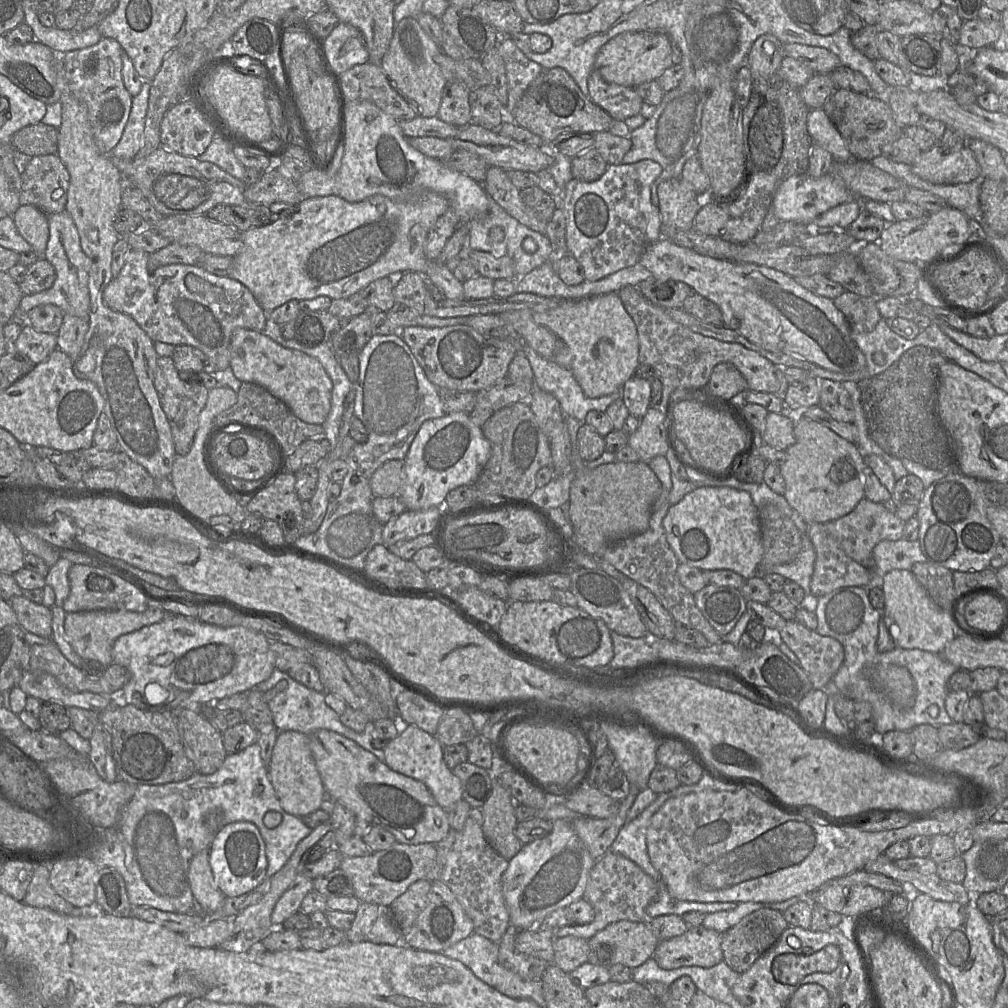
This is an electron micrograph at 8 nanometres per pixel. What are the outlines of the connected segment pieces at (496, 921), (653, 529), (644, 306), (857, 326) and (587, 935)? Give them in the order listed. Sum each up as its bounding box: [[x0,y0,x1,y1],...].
[[435,808,509,943],[601,456,723,644],[617,286,778,413],[832,291,882,332],[554,851,659,940]]

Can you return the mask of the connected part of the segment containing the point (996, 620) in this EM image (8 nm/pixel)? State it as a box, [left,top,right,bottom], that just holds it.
[964,595,1003,632]

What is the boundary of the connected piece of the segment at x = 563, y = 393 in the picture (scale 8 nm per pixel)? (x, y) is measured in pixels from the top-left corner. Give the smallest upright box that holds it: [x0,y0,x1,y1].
[521,343,621,423]

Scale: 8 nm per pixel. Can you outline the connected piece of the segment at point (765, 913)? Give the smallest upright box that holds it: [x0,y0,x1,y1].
[722,908,789,974]

